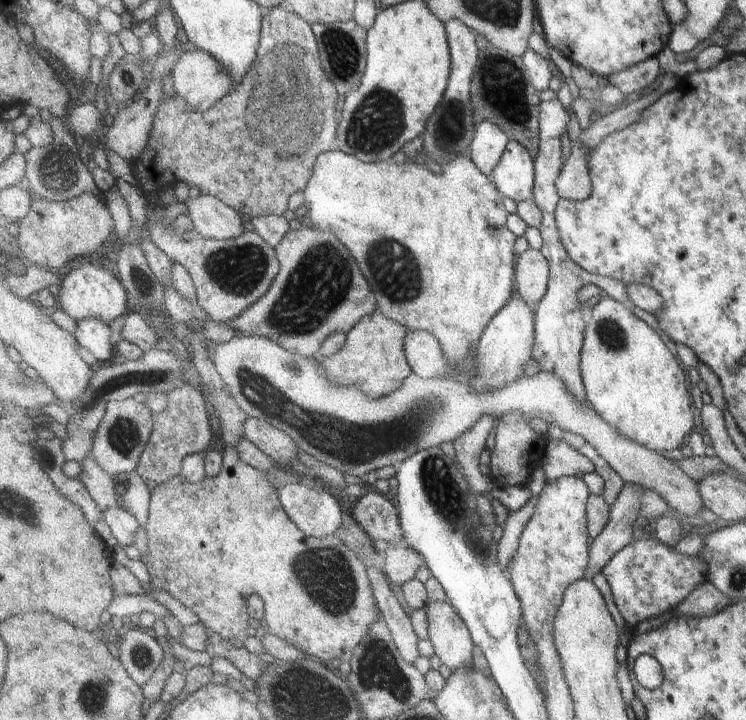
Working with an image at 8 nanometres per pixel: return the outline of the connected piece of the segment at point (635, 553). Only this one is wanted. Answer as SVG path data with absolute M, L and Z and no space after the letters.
M653 536L647 540L633 540L631 544L625 545L607 561L602 573L606 576L614 600L613 608L619 611L623 624L630 629L642 620L673 610L696 586L707 580L706 564L698 554L694 557L679 554L672 546L660 543Z

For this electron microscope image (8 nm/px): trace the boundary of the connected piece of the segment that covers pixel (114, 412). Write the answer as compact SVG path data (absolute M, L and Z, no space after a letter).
M133 397L111 401L106 406L104 419L96 432L91 456L106 473L112 476L123 472L133 474L140 459L145 457L145 451L154 431L154 412L149 406L137 402Z

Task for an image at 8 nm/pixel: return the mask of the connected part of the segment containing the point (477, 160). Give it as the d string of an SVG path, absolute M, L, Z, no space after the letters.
M481 121L476 126L474 143L471 144L470 156L477 168L490 179L493 179L495 167L511 139L494 122Z

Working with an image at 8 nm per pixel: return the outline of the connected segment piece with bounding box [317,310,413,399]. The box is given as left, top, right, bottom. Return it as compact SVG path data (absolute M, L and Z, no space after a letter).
M379 310L375 311L371 316L367 315L365 319L361 319L359 324L348 332L345 348L333 357L317 358L321 362L329 382L337 386L357 386L365 390L365 394L372 399L380 399L397 392L406 382L406 378L413 372L408 358L404 352L404 340L410 329L397 321L387 318Z

